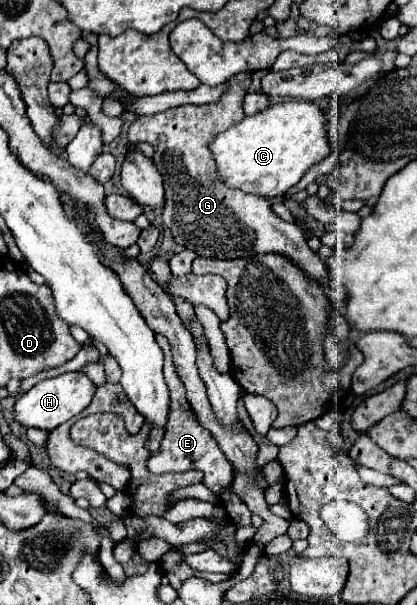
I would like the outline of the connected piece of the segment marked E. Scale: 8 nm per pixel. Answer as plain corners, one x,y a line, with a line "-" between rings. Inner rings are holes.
161,333
157,335
157,343
165,353
165,369
163,371
165,371
165,383
167,383
169,395
171,395
171,411
169,411
169,417
167,417
167,435
163,437
163,447
159,449
159,455
149,457
147,465
149,465
151,471
189,471
189,469
199,469
199,471
205,473
203,485
207,485
213,493
219,495
219,491
233,481
233,473
231,473
233,467
231,467
231,463
227,463
227,457
223,455
223,451
219,449
219,445
211,437
211,433
207,429
203,429
197,423
197,417
191,413
189,401
185,399
185,387
179,381
179,377
175,375
169,343

